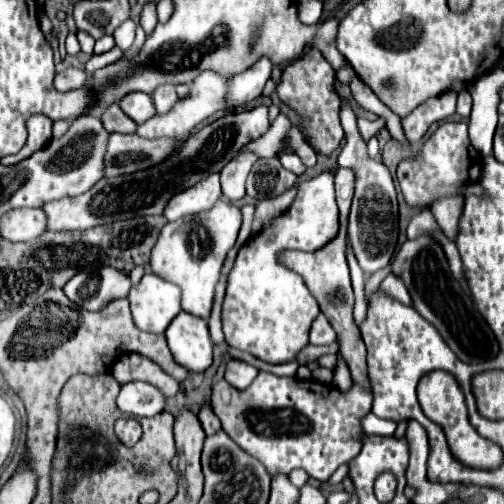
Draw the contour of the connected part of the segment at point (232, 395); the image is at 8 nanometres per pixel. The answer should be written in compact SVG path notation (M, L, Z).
M259 372L255 384L251 384L247 390L237 390L225 380L219 380L213 386L211 408L221 420L223 430L229 434L229 438L249 456L257 458L267 468L271 478L277 474L289 474L295 468L303 468L311 478L327 482L341 464L347 464L359 454L363 446L361 420L371 412L371 396L363 392L363 388L355 388L355 384L347 394L341 394L335 386L321 384L313 378L299 380L297 376L289 378Z

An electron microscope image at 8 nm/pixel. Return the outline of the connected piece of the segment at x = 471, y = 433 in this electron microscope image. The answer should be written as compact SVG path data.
M433 370L425 374L417 384L417 396L425 416L429 416L445 430L449 448L457 460L473 468L495 468L501 464L503 460L501 448L489 442L487 438L481 438L470 424L464 394L453 375L443 370Z

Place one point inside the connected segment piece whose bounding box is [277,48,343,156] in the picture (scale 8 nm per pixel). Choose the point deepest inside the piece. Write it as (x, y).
(308, 85)

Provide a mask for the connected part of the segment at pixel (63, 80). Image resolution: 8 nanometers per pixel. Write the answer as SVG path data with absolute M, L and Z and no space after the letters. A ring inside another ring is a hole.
M67 68L67 70L61 70L57 72L55 76L55 88L59 92L69 92L69 90L75 90L75 88L81 88L83 84L87 82L87 74L83 70L77 70L77 68Z

